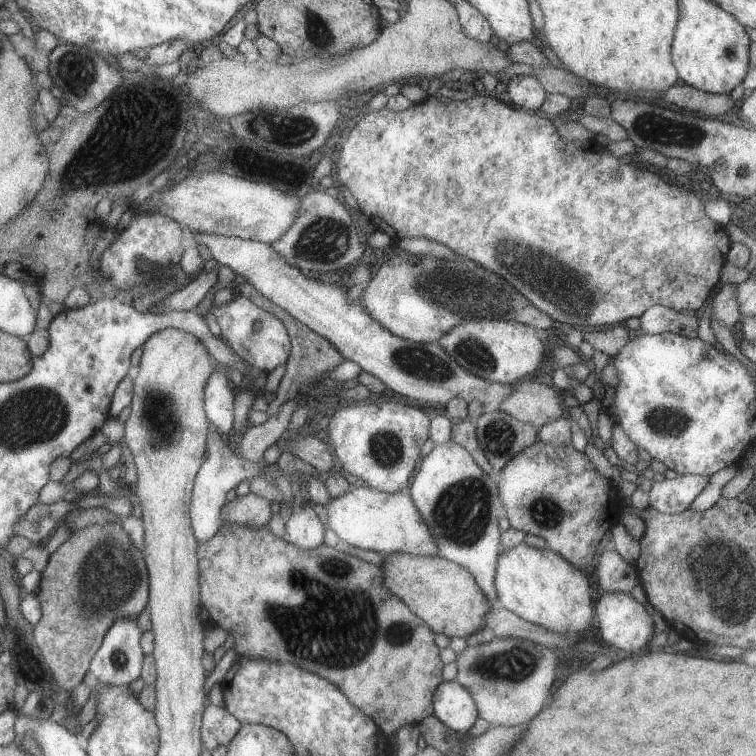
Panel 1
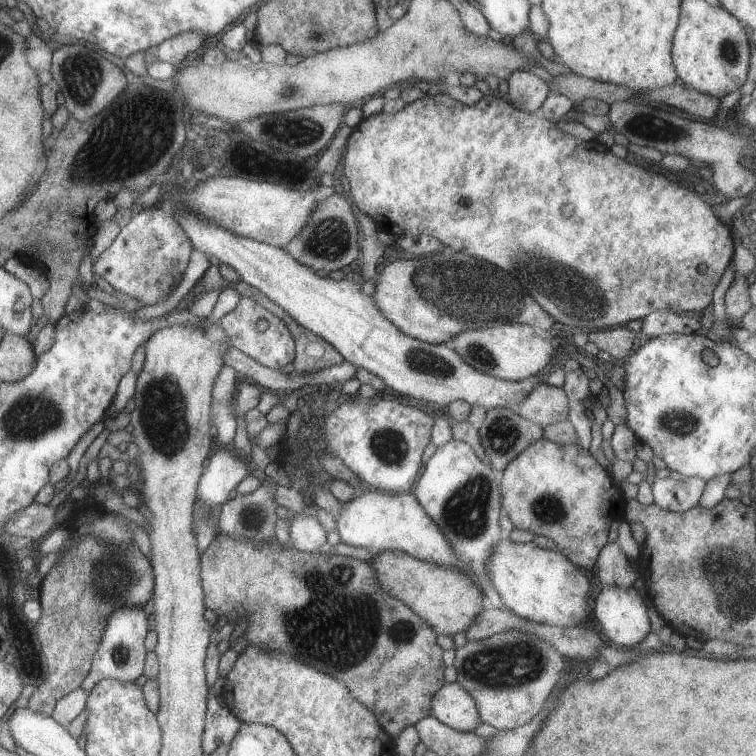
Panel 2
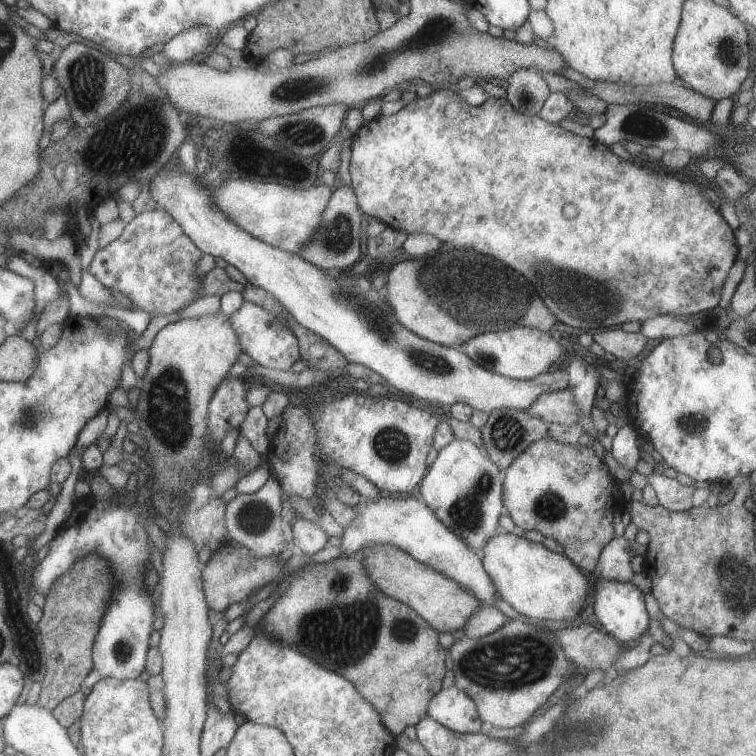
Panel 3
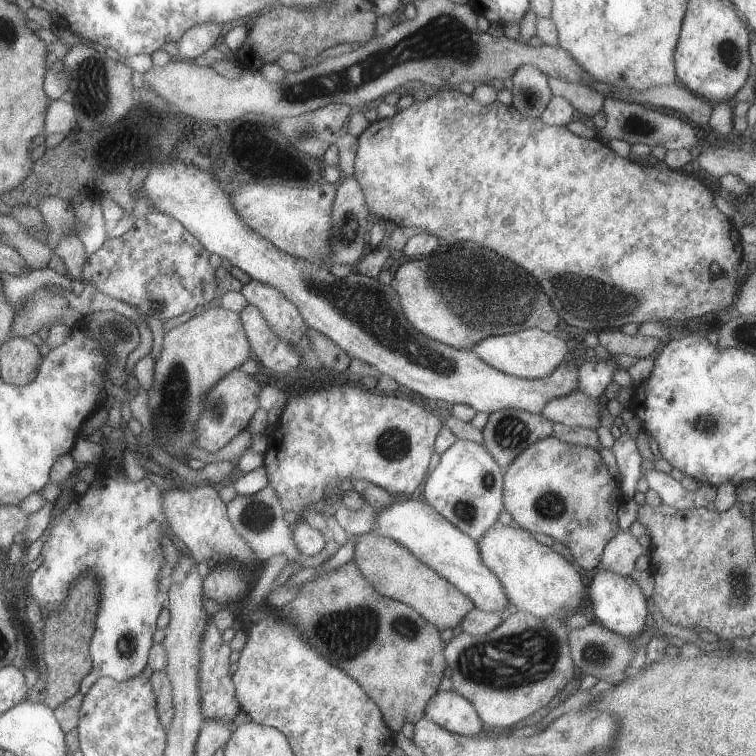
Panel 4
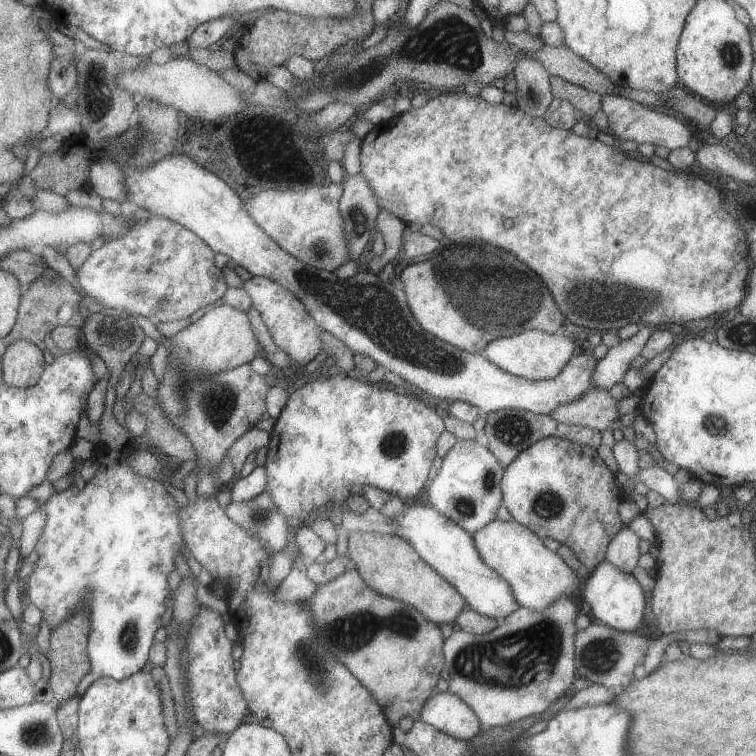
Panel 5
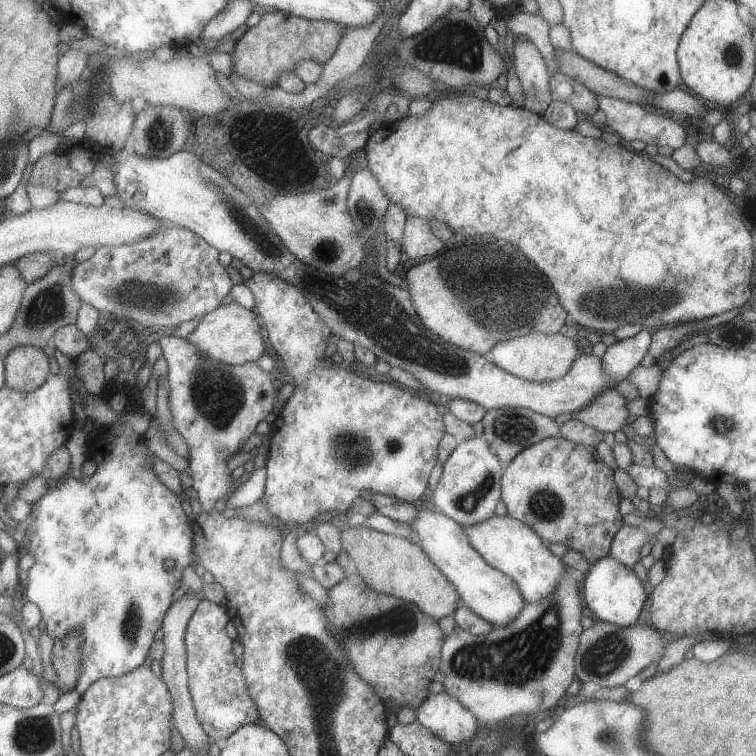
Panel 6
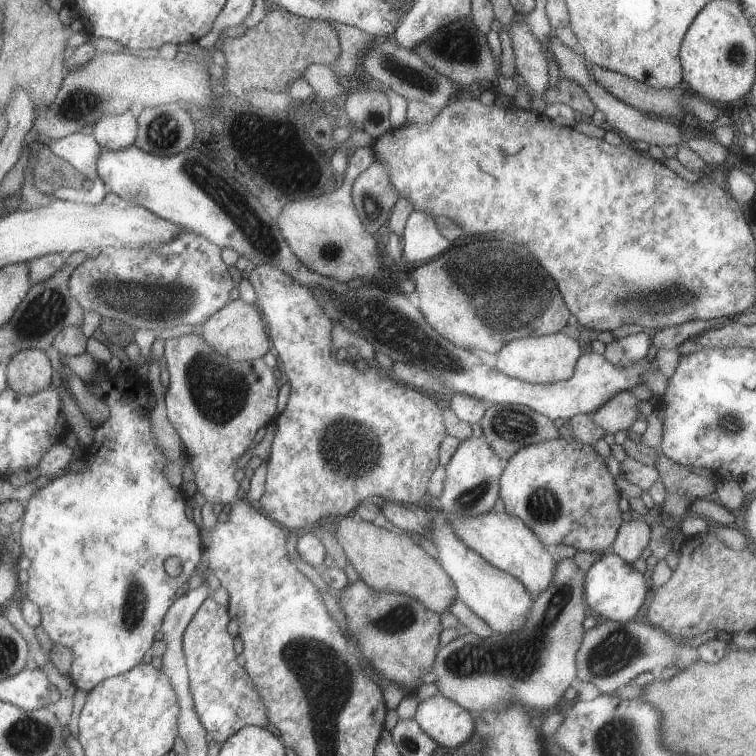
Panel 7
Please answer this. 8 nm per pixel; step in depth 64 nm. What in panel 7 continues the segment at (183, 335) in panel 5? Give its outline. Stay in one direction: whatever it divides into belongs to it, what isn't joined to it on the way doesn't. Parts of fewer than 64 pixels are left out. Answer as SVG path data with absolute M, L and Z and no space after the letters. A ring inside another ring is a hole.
M239 297L230 300L223 308L213 313L196 331L219 354L234 361L248 361L262 357L271 350L267 328L258 308L253 303L243 302Z

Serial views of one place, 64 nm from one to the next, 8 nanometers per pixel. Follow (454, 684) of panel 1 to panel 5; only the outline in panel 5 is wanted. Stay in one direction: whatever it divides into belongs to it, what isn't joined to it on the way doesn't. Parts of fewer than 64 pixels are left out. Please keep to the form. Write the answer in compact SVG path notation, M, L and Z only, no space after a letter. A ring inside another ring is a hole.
M449 691L431 693L419 709L418 719L455 740L469 741L483 729L475 713Z

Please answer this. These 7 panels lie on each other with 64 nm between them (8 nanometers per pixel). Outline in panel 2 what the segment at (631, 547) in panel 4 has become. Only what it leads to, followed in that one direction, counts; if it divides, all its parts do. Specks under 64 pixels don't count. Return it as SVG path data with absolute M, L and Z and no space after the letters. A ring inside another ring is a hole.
M617 541L607 542L599 551L596 558L597 580L602 586L615 585L631 587L633 581L639 577L637 570L633 570Z

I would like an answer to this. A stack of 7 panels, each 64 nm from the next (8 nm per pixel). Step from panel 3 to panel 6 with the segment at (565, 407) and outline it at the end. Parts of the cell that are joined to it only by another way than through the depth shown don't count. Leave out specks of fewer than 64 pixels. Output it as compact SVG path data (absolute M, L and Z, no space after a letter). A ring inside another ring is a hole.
M614 388L605 389L597 395L584 409L572 415L557 415L554 418L556 424L562 425L567 419L579 419L583 424L596 428L602 433L615 432L626 424L627 400Z

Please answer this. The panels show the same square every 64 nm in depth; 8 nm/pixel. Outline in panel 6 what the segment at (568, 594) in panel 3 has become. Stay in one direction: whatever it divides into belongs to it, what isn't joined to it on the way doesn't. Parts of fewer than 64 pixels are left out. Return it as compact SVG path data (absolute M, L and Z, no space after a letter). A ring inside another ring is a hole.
M493 513L481 522L461 528L469 544L489 566L506 574L513 582L516 582L526 604L537 602L549 594L565 569L559 557L549 551L548 545L529 526L510 517L509 513L504 516Z

